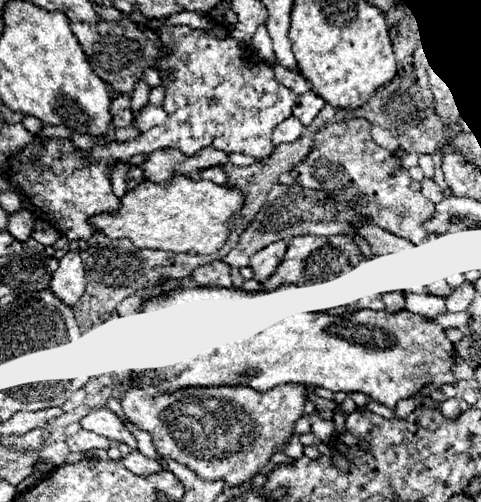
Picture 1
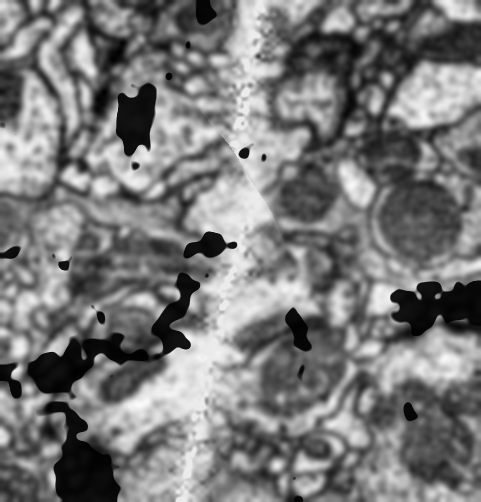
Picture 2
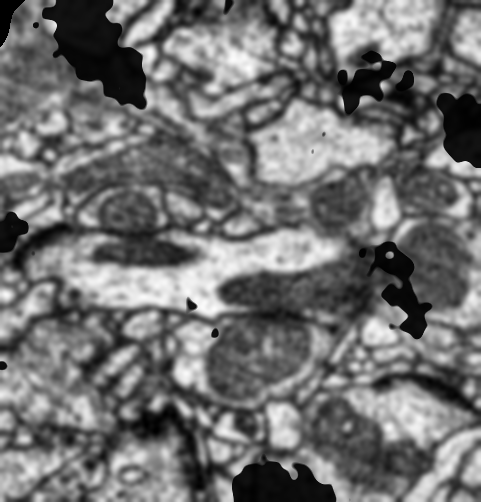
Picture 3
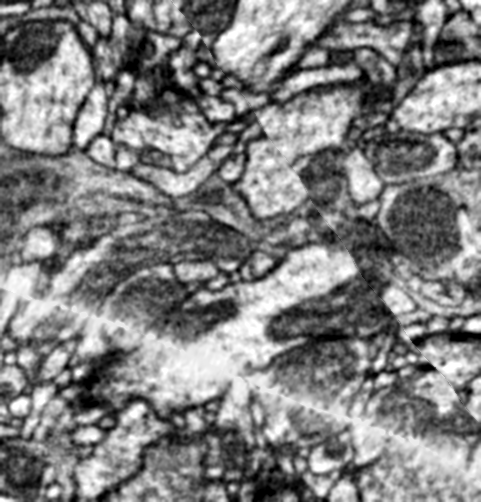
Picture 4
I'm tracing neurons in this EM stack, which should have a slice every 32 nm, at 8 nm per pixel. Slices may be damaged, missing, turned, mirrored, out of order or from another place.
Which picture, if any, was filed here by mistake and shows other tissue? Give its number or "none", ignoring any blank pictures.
none

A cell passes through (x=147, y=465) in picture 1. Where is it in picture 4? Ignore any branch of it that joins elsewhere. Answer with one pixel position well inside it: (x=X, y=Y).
(x=385, y=378)

